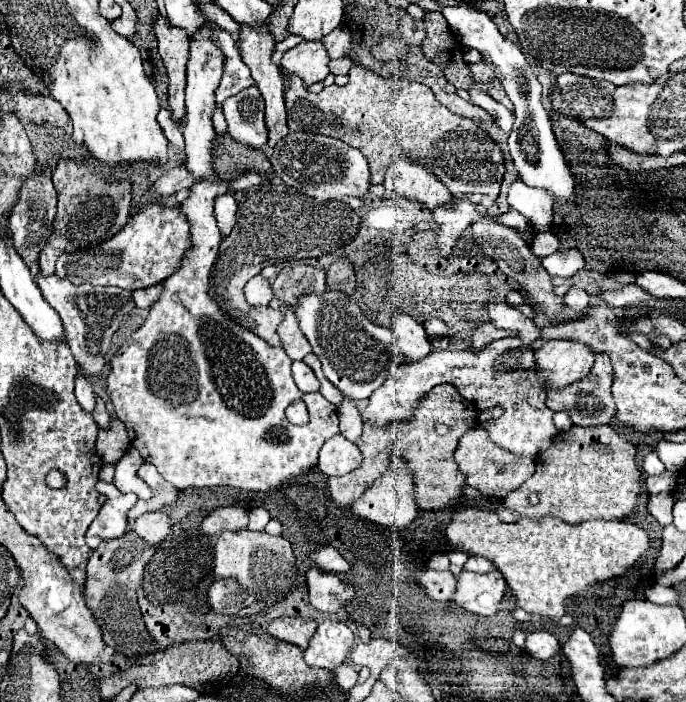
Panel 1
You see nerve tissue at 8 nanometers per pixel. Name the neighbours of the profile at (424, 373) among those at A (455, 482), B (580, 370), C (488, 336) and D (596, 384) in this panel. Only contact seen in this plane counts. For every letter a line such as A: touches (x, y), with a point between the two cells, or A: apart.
A: touches (421, 403)
B: touches (536, 373)
C: touches (491, 342)
D: touches (546, 404)

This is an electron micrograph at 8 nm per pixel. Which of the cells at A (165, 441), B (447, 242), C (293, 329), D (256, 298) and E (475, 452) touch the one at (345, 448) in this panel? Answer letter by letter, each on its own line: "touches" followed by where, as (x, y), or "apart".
A: touches (322, 446)
B: apart
C: apart
D: apart
E: apart

